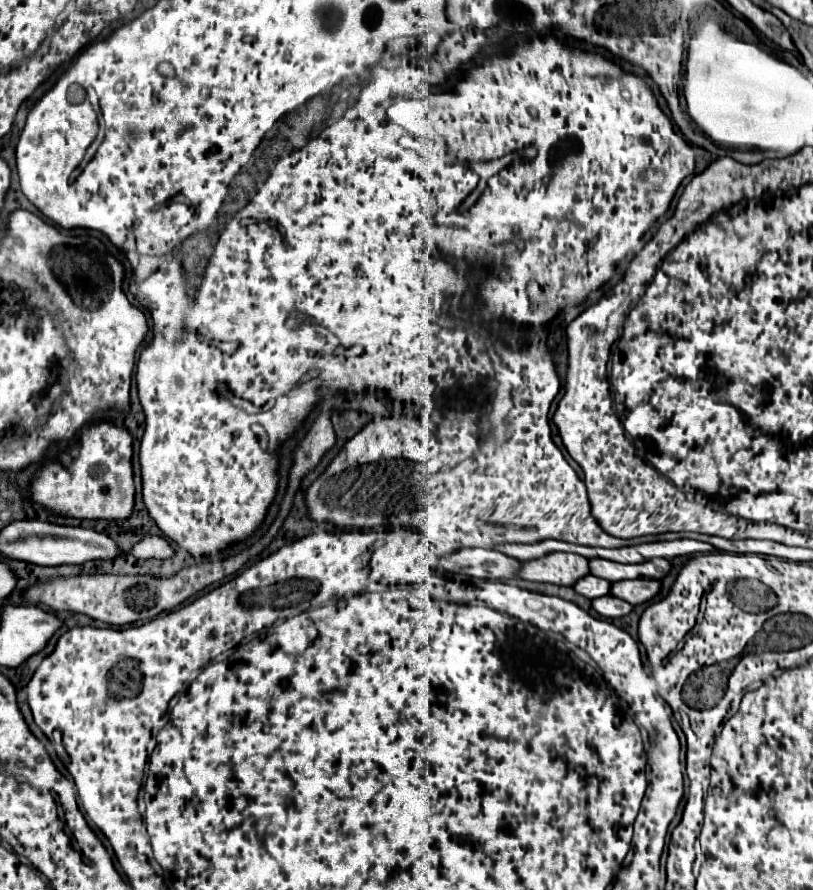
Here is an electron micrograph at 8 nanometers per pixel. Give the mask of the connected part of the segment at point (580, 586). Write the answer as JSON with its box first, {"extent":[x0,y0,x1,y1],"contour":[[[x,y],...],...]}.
{"extent":[574,574,612,600],"contour":[[[592,574],[580,578],[580,580],[574,584],[576,592],[582,594],[582,596],[586,596],[586,598],[590,598],[590,600],[610,594],[610,586],[612,586],[612,582],[608,582],[608,580],[604,580],[604,578],[598,578],[598,576],[592,576]]]}

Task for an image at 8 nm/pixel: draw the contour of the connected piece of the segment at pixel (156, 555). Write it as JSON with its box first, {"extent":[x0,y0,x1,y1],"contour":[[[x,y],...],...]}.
{"extent":[132,536,174,560],"contour":[[[146,536],[132,548],[132,554],[142,560],[166,560],[174,554],[174,550],[162,536]]]}

